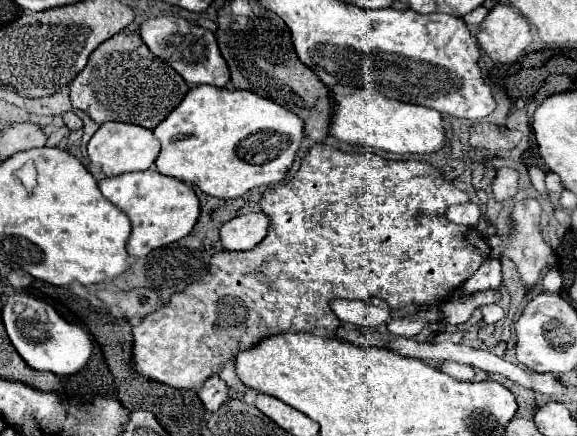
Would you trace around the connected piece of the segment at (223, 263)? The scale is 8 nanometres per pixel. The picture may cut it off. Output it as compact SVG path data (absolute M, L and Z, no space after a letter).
M318 144L318 146L310 148L310 152L302 160L302 166L300 166L298 174L288 184L278 186L278 188L270 188L262 196L260 206L268 214L268 218L272 220L272 226L270 226L270 232L268 232L266 240L262 240L262 244L254 246L250 252L230 252L230 250L216 252L212 256L210 270L204 276L204 280L194 282L188 288L184 288L182 292L174 294L164 308L148 314L146 318L142 318L142 322L138 326L132 328L132 336L134 336L132 370L138 376L158 380L158 382L168 384L172 388L200 390L202 384L210 376L218 374L224 368L224 364L234 360L238 352L242 352L244 348L246 350L254 348L256 344L260 344L268 336L278 336L278 334L284 334L284 332L292 330L292 332L310 332L310 334L316 332L316 334L324 334L326 338L338 338L334 332L338 332L342 322L336 320L336 314L330 308L330 302L336 300L336 298L368 300L368 298L376 296L376 298L388 300L388 306L392 310L398 310L398 308L402 308L402 306L406 306L410 302L414 302L414 304L428 304L428 302L436 302L436 300L448 298L450 290L454 290L460 284L464 284L478 270L478 266L490 256L486 238L482 238L478 234L478 230L466 228L466 226L458 226L458 224L454 224L454 222L450 222L446 218L446 210L452 204L462 204L462 202L468 202L466 192L462 192L454 184L442 180L438 170L434 166L426 164L426 162L394 162L394 160L384 160L384 158L372 154L372 152L348 154L348 152L340 152L340 150L336 150L332 146L324 146L324 144Z

